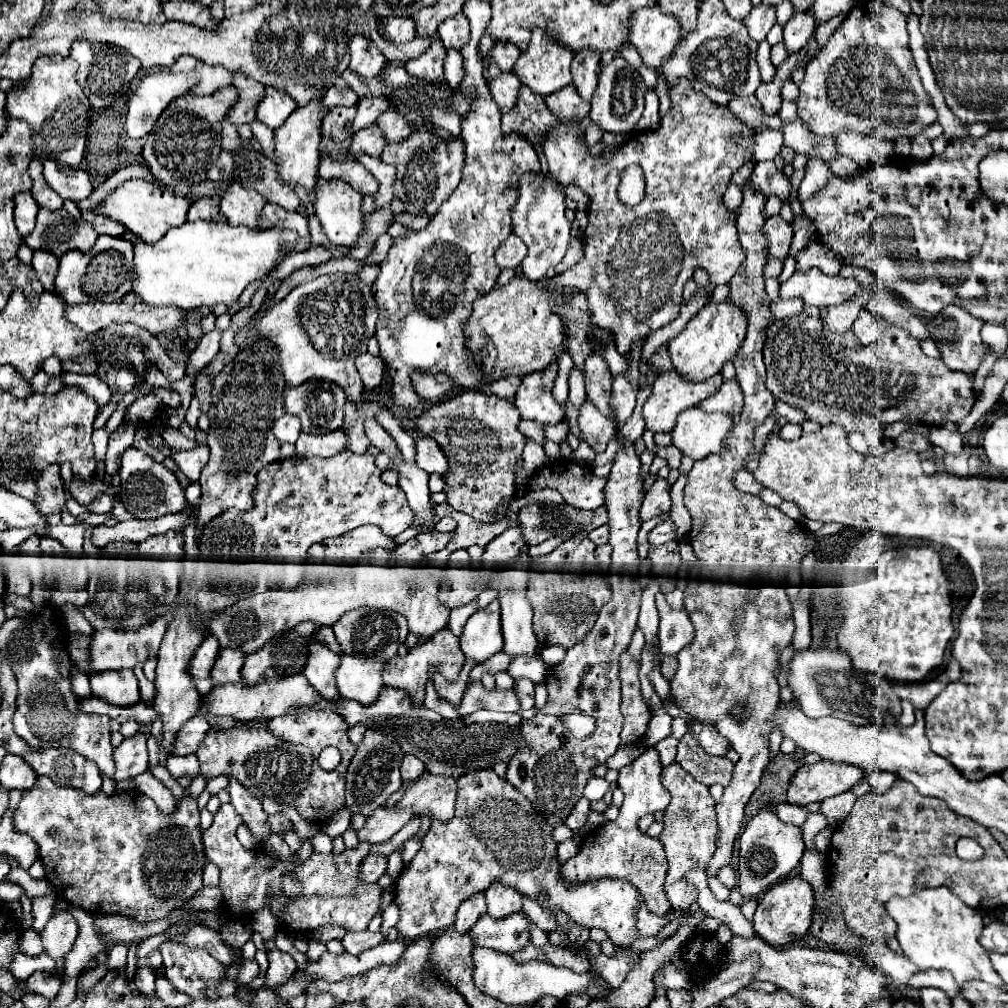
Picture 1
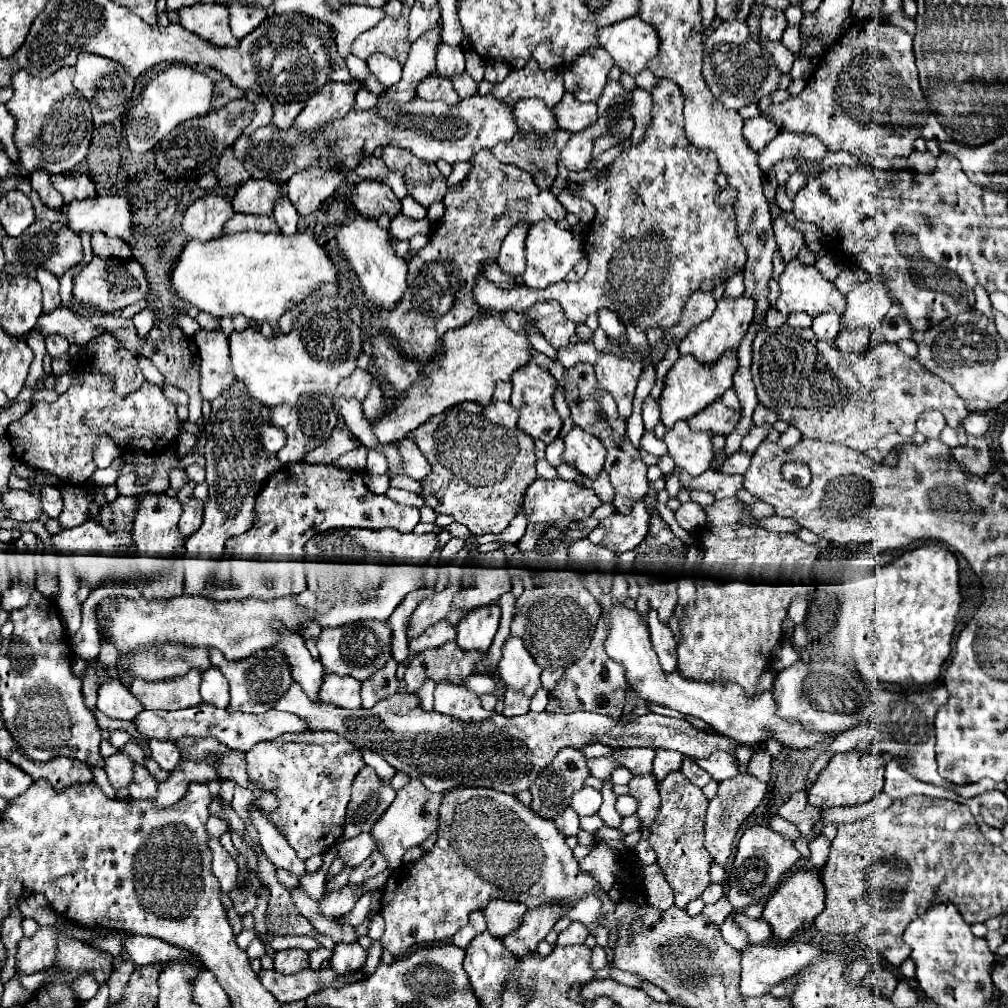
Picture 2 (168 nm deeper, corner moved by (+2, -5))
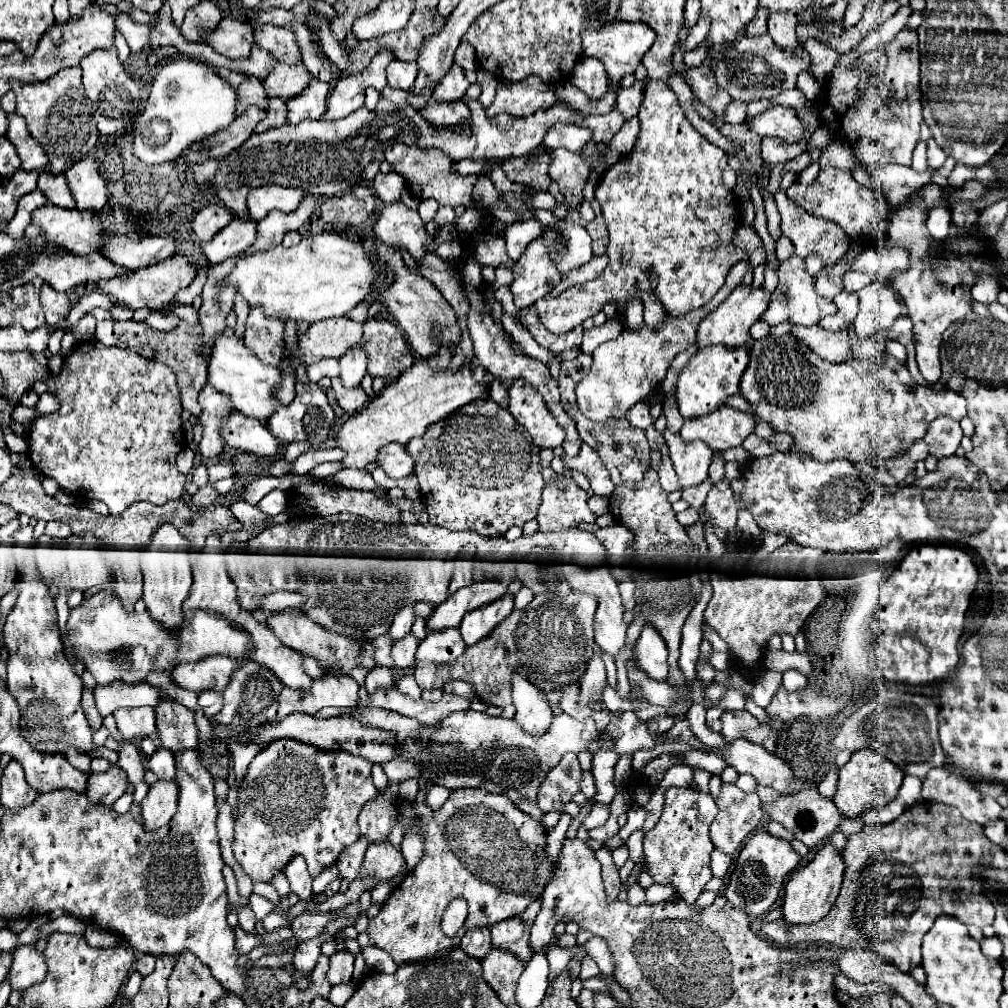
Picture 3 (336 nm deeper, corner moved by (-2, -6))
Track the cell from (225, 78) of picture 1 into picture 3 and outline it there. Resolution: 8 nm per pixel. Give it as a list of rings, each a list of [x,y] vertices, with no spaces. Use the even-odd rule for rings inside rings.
[[[242,77],[242,81],[234,85],[234,89],[238,95],[238,115],[242,115],[250,105],[268,109],[268,95],[264,91],[264,85],[256,77]]]

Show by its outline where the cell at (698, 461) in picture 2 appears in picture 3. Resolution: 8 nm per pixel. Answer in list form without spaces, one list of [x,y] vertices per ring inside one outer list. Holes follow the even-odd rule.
[[[670,429],[664,431],[664,439],[668,445],[668,453],[674,463],[680,487],[686,489],[686,487],[700,485],[708,475],[712,449],[708,449],[708,445],[704,445],[702,441],[684,443],[682,437],[674,435]]]

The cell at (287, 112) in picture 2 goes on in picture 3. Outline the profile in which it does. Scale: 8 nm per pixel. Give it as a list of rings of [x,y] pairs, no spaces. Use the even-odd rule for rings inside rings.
[[[312,77],[302,93],[286,101],[288,123],[298,125],[304,119],[320,119],[328,109],[326,99],[328,99],[328,83]]]

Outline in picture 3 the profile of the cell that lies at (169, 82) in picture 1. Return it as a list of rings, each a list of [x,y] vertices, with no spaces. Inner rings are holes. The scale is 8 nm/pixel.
[[[174,59],[152,81],[144,113],[138,117],[135,155],[148,165],[176,161],[196,141],[226,129],[236,117],[236,91],[208,65],[196,59]]]

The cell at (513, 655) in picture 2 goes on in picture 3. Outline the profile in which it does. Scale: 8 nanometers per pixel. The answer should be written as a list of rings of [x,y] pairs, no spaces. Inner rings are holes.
[[[514,675],[512,679],[512,703],[516,707],[514,719],[524,733],[540,737],[550,729],[552,709],[548,707],[544,693],[540,693],[520,675]]]

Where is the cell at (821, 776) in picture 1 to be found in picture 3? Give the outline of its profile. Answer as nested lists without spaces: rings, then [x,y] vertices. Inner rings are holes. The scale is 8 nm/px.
[[[860,749],[852,753],[850,761],[838,771],[838,791],[834,797],[836,809],[844,817],[858,817],[866,811],[884,807],[896,799],[902,779],[904,779],[904,771],[896,767],[892,761],[888,761],[874,749]]]

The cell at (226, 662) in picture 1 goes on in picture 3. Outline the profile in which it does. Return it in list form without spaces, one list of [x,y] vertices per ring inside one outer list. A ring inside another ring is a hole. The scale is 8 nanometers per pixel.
[[[200,693],[198,705],[202,707],[202,713],[206,717],[212,717],[222,709],[222,695],[220,693]]]

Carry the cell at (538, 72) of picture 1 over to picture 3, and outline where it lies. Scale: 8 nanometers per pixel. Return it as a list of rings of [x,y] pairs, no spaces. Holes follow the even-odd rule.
[[[528,77],[518,83],[500,81],[496,89],[496,99],[486,109],[488,117],[496,117],[500,113],[512,117],[528,117],[538,109],[548,109],[556,103],[554,91],[550,85],[544,85],[538,77]]]

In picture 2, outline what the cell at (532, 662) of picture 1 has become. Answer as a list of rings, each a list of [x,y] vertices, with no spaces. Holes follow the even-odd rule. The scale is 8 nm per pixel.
[[[472,674],[468,680],[464,680],[466,688],[472,688],[476,694],[486,694],[486,692],[496,692],[498,690],[498,680],[490,674]]]

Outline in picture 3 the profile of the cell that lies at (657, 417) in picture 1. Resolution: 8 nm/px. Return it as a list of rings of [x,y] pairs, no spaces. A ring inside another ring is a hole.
[[[712,345],[700,349],[690,363],[684,367],[684,371],[678,377],[678,389],[676,389],[676,399],[678,399],[678,409],[682,417],[700,417],[704,413],[712,413],[712,409],[718,409],[724,405],[724,401],[730,395],[738,393],[740,377],[744,369],[748,367],[748,349],[746,347],[724,347],[724,345]]]

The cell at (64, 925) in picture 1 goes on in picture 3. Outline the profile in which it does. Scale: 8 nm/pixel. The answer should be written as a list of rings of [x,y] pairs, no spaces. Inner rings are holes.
[[[24,945],[14,951],[14,963],[6,977],[14,991],[24,991],[46,977],[46,961],[42,953],[36,953],[34,945]]]

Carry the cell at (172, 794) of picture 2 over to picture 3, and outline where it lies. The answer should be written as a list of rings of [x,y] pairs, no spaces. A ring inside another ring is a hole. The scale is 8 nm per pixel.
[[[156,781],[142,801],[142,819],[146,831],[156,831],[164,827],[176,807],[178,807],[178,783],[176,781]]]

